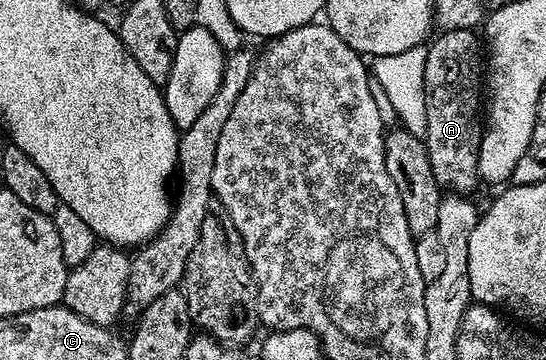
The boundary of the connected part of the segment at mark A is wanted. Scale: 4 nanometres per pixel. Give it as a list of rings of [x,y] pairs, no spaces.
[[[450,29],[439,34],[433,45],[427,46],[426,67],[424,68],[424,102],[426,103],[426,131],[423,135],[424,146],[430,155],[430,167],[434,171],[434,179],[440,185],[441,190],[459,193],[461,195],[471,194],[471,189],[478,185],[480,172],[478,171],[478,151],[480,150],[480,134],[482,132],[482,41],[479,36],[470,29]]]

